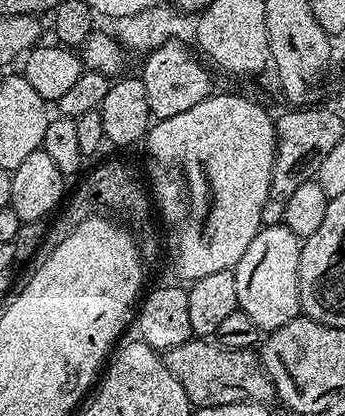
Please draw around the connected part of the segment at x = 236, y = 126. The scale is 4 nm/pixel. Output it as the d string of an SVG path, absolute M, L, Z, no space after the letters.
M212 92L210 97L205 98L197 107L189 107L189 111L181 111L181 115L169 115L160 117L147 130L145 146L147 145L147 177L149 182L149 192L157 206L157 213L163 216L163 221L167 224L165 241L169 246L169 261L175 268L175 273L180 282L190 283L197 279L205 279L205 275L214 275L216 271L234 270L236 263L245 255L245 250L249 248L249 243L258 235L263 220L261 211L265 207L271 195L271 176L275 166L275 117L267 114L267 109L263 105L258 105L255 101L250 101L247 97L242 97L239 93L219 93Z

